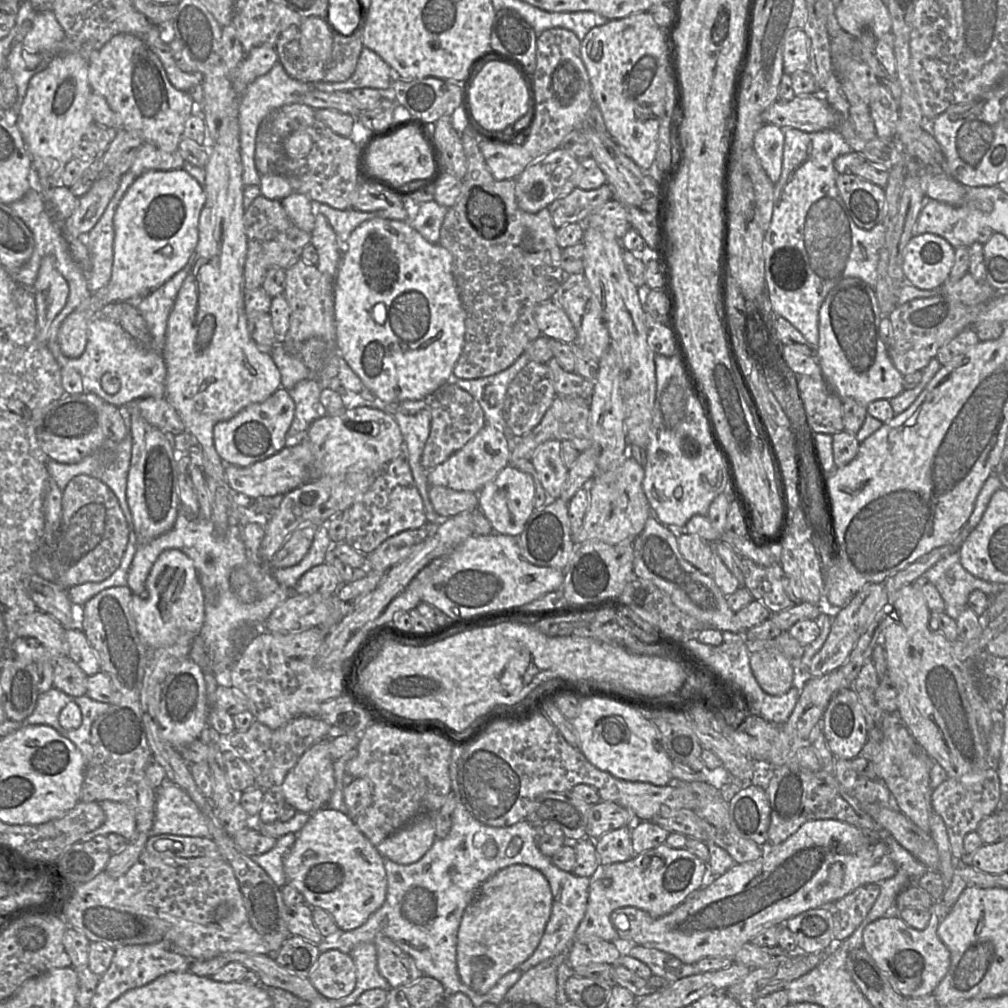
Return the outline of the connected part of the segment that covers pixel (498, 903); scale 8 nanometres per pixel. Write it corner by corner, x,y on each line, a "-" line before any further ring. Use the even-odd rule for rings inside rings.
527,865
508,866
483,882
465,909
457,933
457,971
462,983
483,995
501,977
516,970
539,945
552,903
547,879

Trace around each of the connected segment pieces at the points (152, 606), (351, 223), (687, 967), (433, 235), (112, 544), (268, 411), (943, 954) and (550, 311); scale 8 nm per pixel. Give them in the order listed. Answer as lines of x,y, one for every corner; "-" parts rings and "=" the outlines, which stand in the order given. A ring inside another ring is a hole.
179,550
163,551
152,566
145,587
145,592
132,596
130,606
137,631
148,647
187,642
200,634
205,596
198,571
189,556
=
314,202
314,210
325,216
334,232
337,235
338,240
341,243
342,248
345,246
350,234
363,222
379,217
388,220
395,220
386,218
385,216
377,216
375,212
361,212
352,208
346,210
338,210
330,207
327,204
=
635,945
627,950
626,955
645,963
655,976
660,976
668,982
699,973
695,964
685,964
675,956
655,948
=
430,201
419,205
410,221
410,225
418,231
427,241
438,244
440,229
448,208
=
78,475
62,494
62,514
56,532
53,568
64,588
86,582
101,582
119,567
129,540
129,526
118,498
101,480
=
280,387
269,398
251,404
213,428
217,454
226,465
246,467
279,452
287,445
287,432
295,415
295,403
288,390
=
931,913
928,925
923,930
917,930
907,925
898,915
885,915
870,923
864,929
862,947
870,954
877,966
887,976
895,991
906,999
932,994
949,970
951,964
950,951
937,935
940,923
941,921
937,915
=
548,300
537,305
534,319
541,335
568,344
574,343
576,330
566,312
554,301

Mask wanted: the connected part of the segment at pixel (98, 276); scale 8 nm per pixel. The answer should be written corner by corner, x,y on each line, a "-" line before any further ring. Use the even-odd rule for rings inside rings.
131,171
120,178
118,188
103,215
84,237
84,244
90,258
90,272
88,274
90,294
107,285
110,280
114,244
113,218
117,206
135,179

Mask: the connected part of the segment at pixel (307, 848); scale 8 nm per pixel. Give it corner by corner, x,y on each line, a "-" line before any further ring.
327,806
311,814
284,859
287,882
312,908
329,912
337,926
349,931
362,926
384,903
387,874
384,858
350,816

